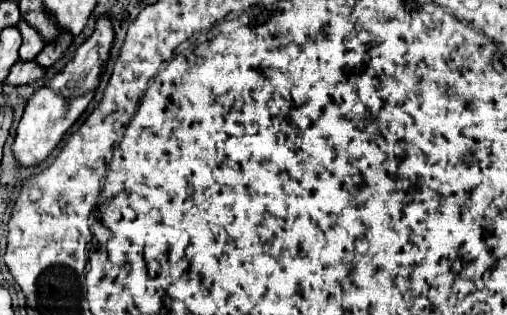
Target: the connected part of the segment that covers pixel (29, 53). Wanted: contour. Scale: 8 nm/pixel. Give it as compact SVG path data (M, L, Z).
M20 20L20 24L16 26L22 34L22 46L20 46L20 60L34 60L40 50L44 48L44 44L40 44L40 36L36 36L36 32L32 32L32 28L28 28L28 24L24 24L24 20Z

